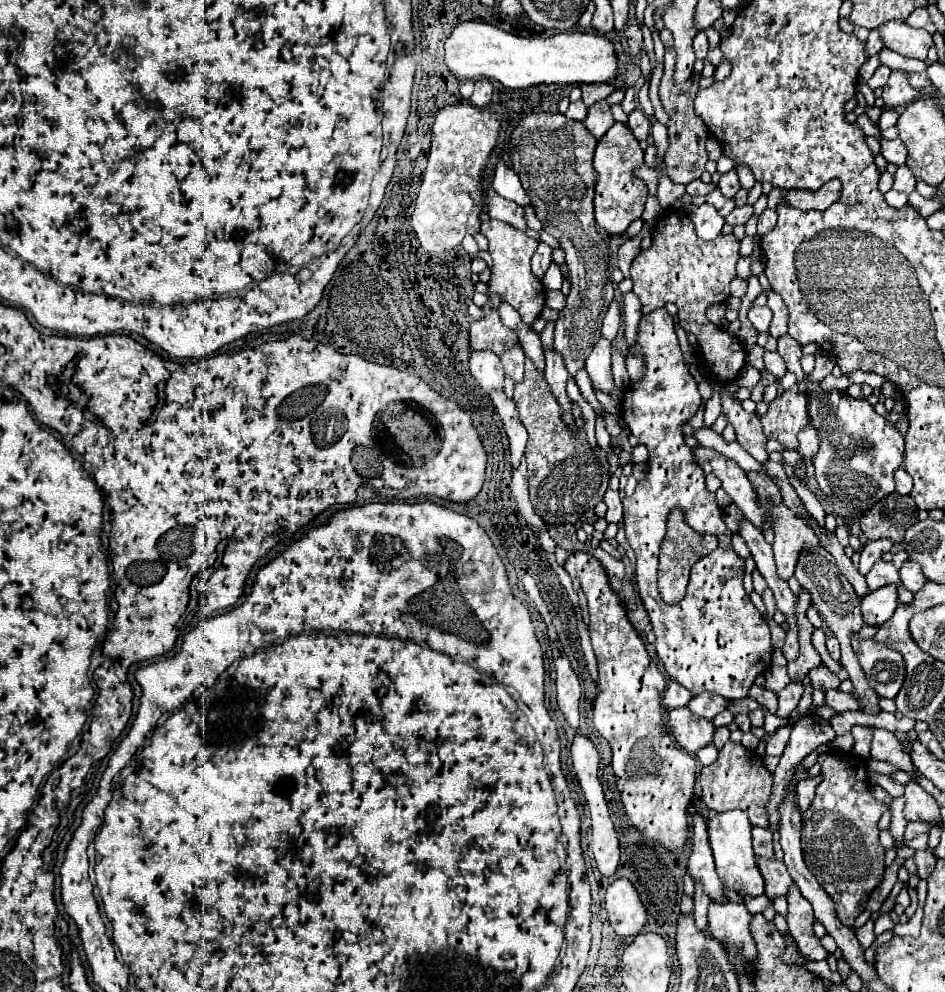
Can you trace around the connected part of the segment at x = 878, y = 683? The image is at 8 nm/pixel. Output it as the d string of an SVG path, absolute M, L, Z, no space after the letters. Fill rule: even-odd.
M850 633L850 641L870 687L876 689L880 697L896 697L904 683L902 655L894 649L888 649L886 643L860 639L858 633Z

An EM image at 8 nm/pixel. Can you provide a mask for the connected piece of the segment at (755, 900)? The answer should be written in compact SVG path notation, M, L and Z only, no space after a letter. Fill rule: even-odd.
M740 895L742 901L744 901L744 907L754 915L754 913L762 913L768 905L770 905L770 899L766 895L760 895L760 897L746 897L746 895Z

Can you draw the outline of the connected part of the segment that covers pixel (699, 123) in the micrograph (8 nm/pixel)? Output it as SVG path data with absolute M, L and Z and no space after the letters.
M668 29L660 31L662 43L666 47L666 57L668 57L668 65L664 65L664 77L660 83L660 101L664 111L668 113L670 121L668 121L668 149L666 149L666 165L668 165L668 177L674 183L682 183L688 185L690 181L698 179L704 171L704 165L708 161L708 153L706 153L706 139L708 139L708 131L704 121L694 113L694 95L698 91L698 83L696 81L686 81L686 83L674 83L674 61L676 61L676 53L674 53L674 39L670 35Z

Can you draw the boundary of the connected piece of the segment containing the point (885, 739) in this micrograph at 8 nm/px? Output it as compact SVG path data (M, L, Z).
M874 729L870 757L878 759L878 761L888 761L888 763L896 765L900 771L908 773L908 775L916 773L916 769L914 769L914 765L910 761L910 755L902 749L902 745L894 737L894 733L890 733L886 729Z

